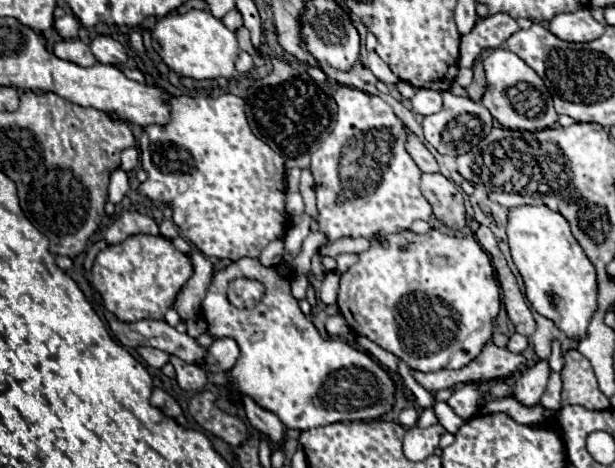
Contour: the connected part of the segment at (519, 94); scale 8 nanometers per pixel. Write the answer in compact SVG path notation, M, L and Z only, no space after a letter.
M506 47L492 49L484 59L484 69L486 69L486 91L482 103L488 107L492 117L502 127L518 131L540 131L552 127L558 121L552 95L548 93L544 81L516 53L512 53Z

